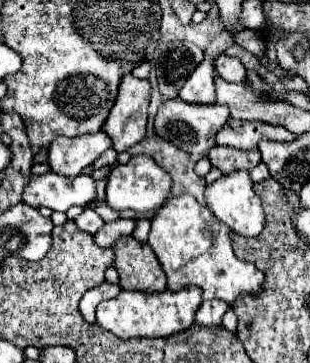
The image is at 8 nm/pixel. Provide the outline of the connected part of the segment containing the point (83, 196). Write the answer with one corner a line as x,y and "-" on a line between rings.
47,173
31,177
23,191
23,203
31,207
49,207
53,211
67,211
73,205
89,205
97,199
95,179
91,175
79,175
75,179
61,179
61,175

